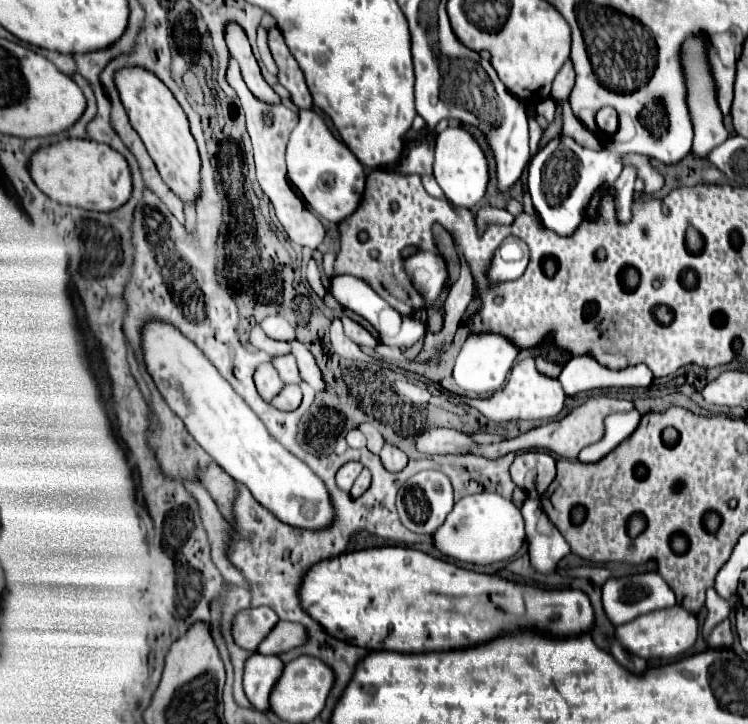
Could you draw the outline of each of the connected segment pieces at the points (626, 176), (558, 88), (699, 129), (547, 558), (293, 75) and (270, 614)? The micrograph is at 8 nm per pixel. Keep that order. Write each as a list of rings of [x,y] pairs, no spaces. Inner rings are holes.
[[[623,168],[617,182],[611,186],[611,194],[615,198],[615,208],[617,208],[617,220],[621,224],[631,220],[633,184],[635,184],[635,170],[633,168]]]
[[[567,60],[567,62],[563,64],[563,68],[559,70],[559,74],[555,76],[551,98],[553,98],[555,102],[569,100],[569,94],[571,94],[571,90],[573,90],[573,80],[575,80],[573,64],[571,64],[571,60]]]
[[[697,34],[687,44],[683,46],[683,64],[685,64],[685,74],[687,74],[687,90],[689,90],[689,108],[693,116],[693,126],[695,126],[695,140],[693,140],[693,154],[705,158],[713,148],[723,144],[727,140],[727,130],[723,126],[723,116],[719,114],[719,106],[715,100],[715,84],[705,60],[705,36]]]
[[[537,498],[525,500],[521,514],[525,520],[527,544],[531,546],[531,564],[535,570],[549,574],[551,570],[555,570],[557,562],[569,554],[569,544],[549,522]]]
[[[277,28],[269,30],[269,48],[279,66],[279,84],[283,84],[291,92],[293,104],[297,108],[311,108],[313,100],[311,100],[309,88],[305,84],[305,76],[303,76],[301,68],[297,66],[295,58],[291,56],[291,52]]]
[[[261,606],[261,608],[249,608],[247,612],[239,612],[233,624],[235,642],[245,650],[255,652],[257,646],[273,630],[277,622],[279,622],[279,616],[271,608]]]

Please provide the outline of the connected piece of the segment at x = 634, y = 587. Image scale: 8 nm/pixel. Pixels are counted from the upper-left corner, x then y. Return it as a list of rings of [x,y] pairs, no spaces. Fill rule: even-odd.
[[[657,572],[633,574],[633,576],[623,576],[623,578],[612,577],[603,585],[601,591],[605,614],[615,626],[619,626],[623,622],[631,622],[637,616],[659,610],[659,608],[671,608],[675,602],[673,590],[667,586],[667,582]]]

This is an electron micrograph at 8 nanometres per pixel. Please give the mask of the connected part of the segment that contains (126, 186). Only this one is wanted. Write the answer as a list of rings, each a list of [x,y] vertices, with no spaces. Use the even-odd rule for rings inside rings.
[[[67,138],[37,150],[29,162],[29,172],[37,188],[51,200],[85,210],[117,210],[131,198],[133,192],[131,170],[123,154],[107,144],[99,144],[87,138]]]

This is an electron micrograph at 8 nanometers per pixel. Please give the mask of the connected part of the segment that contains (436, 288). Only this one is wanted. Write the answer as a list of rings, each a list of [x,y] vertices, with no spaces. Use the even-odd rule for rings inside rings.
[[[423,250],[405,258],[403,268],[411,276],[413,286],[419,288],[423,300],[435,302],[441,296],[447,280],[447,264],[441,256],[437,256],[435,252]]]

